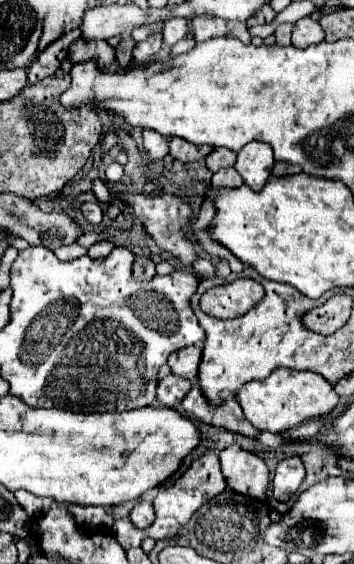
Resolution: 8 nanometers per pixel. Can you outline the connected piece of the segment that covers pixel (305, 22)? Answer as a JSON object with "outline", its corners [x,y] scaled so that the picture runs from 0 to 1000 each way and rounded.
{"outline":[[[873,28],[867,32],[850,32],[839,35],[833,50],[828,50],[828,82],[833,85],[862,85],[862,82],[879,82],[879,78],[901,78],[912,74],[912,53],[901,46],[901,39],[879,35]]]}

